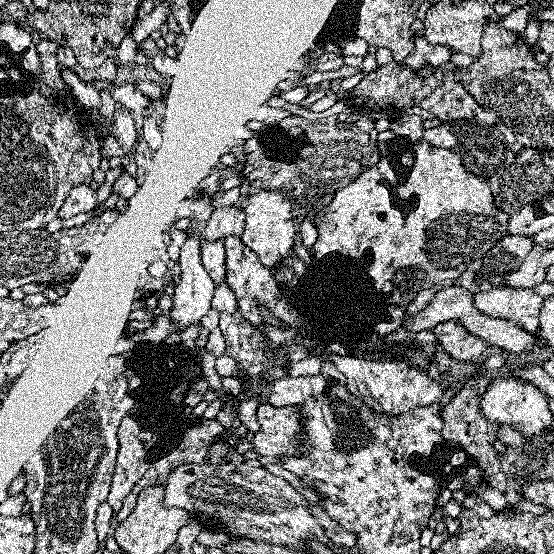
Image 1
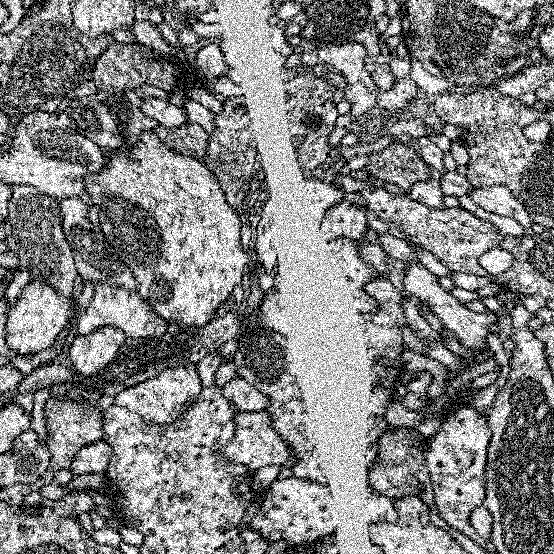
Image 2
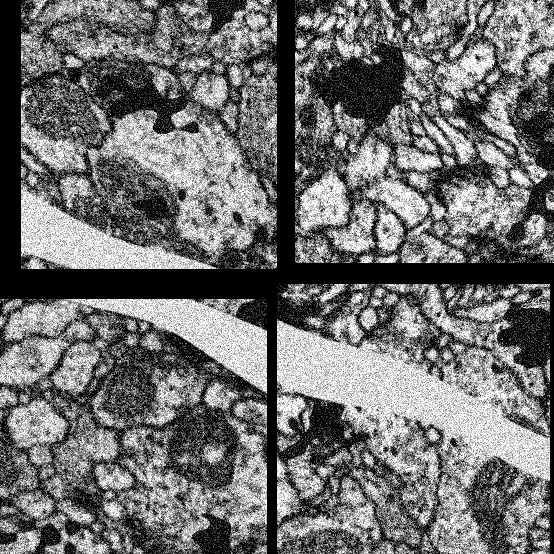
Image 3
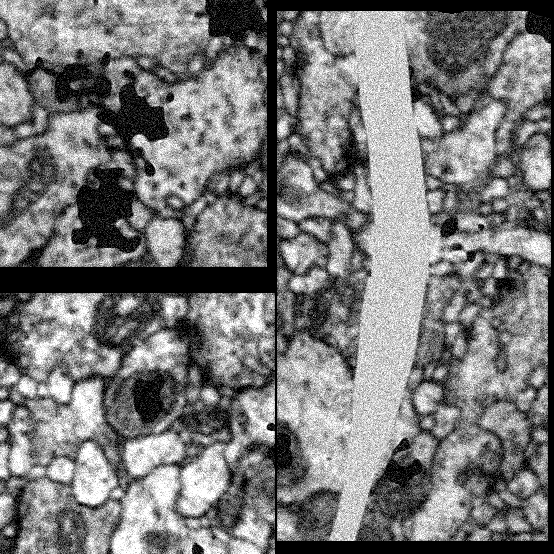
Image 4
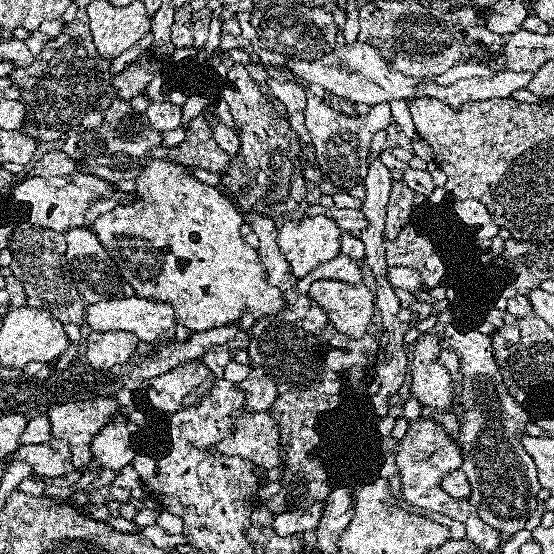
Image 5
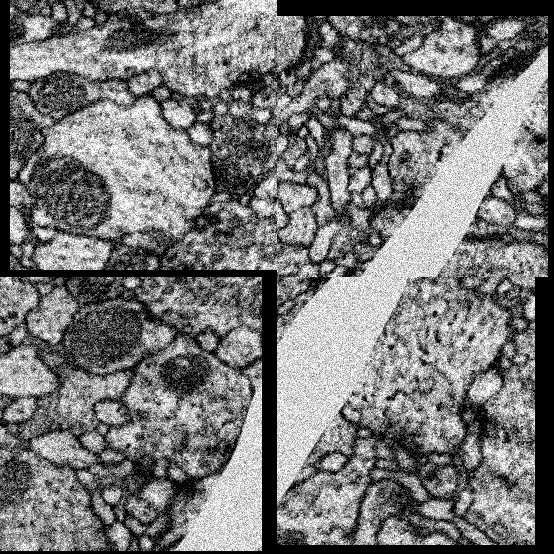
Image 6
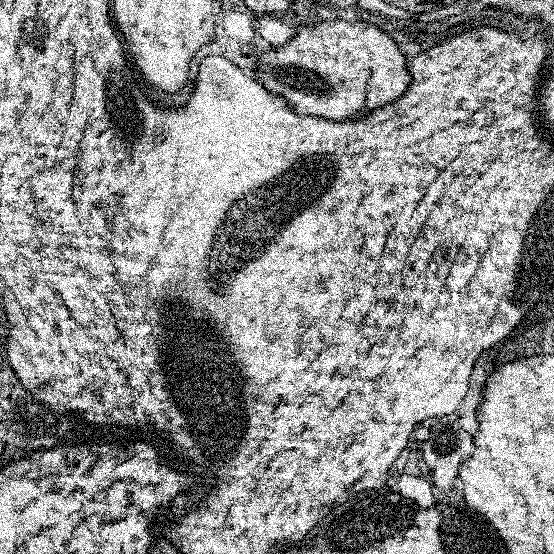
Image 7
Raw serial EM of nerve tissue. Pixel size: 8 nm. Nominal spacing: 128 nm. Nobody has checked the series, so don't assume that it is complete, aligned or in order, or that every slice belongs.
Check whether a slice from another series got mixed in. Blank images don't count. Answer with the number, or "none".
7

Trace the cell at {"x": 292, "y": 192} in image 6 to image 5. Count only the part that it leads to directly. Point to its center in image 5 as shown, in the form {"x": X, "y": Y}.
{"x": 431, "y": 383}

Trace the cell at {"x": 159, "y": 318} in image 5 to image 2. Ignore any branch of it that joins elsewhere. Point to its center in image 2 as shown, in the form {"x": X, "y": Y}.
{"x": 138, "y": 320}

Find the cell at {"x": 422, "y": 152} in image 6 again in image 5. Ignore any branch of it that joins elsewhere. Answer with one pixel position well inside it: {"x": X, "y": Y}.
{"x": 548, "y": 81}

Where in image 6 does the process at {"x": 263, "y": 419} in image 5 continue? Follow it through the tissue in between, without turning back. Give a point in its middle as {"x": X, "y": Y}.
{"x": 336, "y": 436}

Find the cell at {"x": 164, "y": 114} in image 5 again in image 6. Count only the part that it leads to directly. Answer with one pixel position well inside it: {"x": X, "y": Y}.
{"x": 178, "y": 114}

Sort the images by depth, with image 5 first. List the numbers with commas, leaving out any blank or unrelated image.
5, 2, 1, 3, 4, 6

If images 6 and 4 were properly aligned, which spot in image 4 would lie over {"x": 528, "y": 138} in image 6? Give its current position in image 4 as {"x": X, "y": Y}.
{"x": 500, "y": 83}

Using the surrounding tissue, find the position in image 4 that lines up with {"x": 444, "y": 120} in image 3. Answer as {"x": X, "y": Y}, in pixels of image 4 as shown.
{"x": 448, "y": 159}

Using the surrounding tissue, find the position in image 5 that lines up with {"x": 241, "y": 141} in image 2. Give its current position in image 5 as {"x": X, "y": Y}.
{"x": 247, "y": 140}

